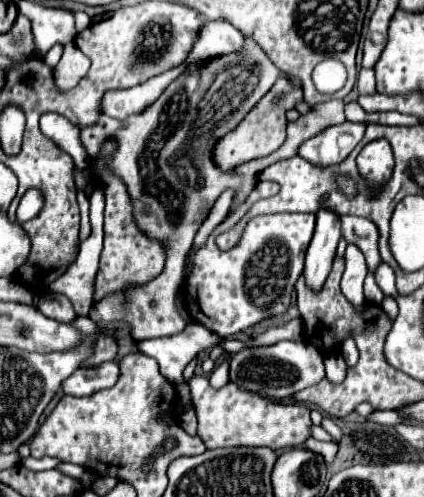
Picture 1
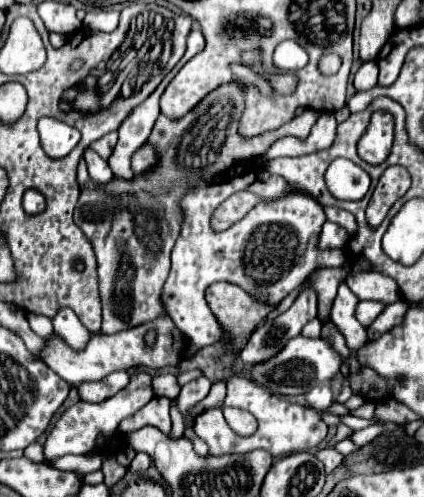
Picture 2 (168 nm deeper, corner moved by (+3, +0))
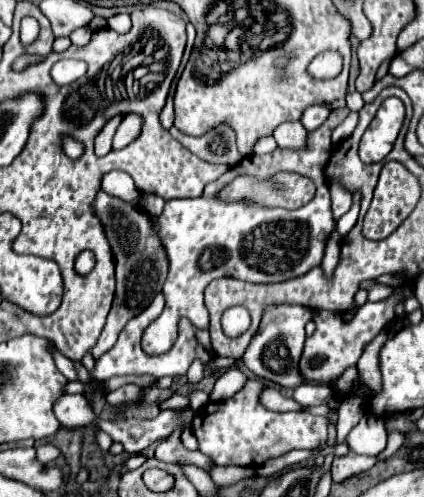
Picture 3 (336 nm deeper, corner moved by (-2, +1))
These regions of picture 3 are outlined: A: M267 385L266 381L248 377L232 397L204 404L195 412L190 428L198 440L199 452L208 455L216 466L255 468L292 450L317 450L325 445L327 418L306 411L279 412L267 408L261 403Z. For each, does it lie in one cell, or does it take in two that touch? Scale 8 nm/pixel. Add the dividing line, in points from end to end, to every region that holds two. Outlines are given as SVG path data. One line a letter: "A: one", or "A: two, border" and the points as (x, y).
A: one

